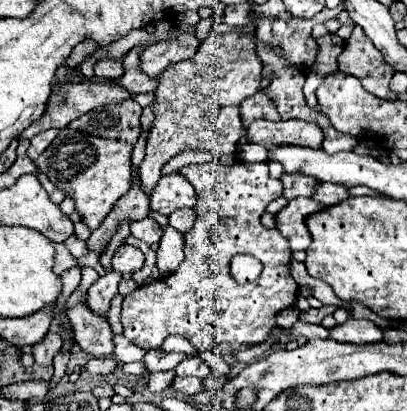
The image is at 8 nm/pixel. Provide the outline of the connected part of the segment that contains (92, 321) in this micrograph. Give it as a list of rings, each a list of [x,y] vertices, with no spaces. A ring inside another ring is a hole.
[[[85,299],[67,309],[67,317],[73,325],[73,337],[77,345],[95,357],[109,357],[113,353],[113,331],[105,317],[89,311]]]

